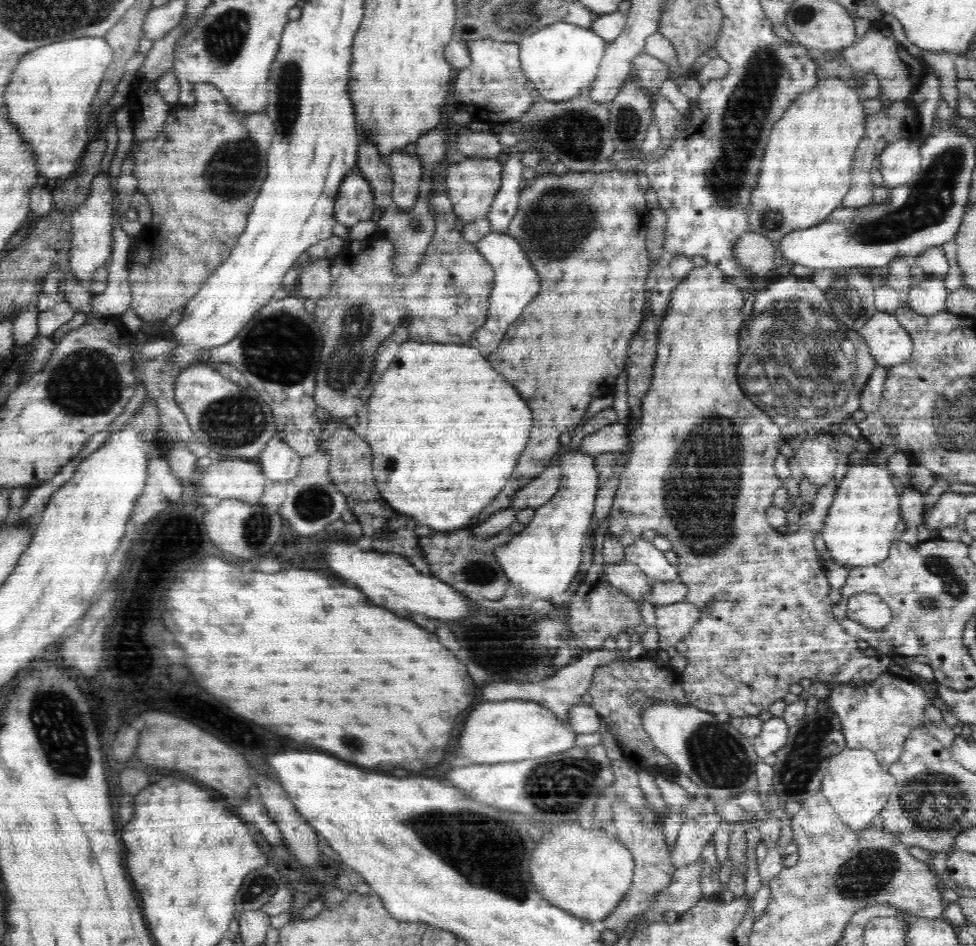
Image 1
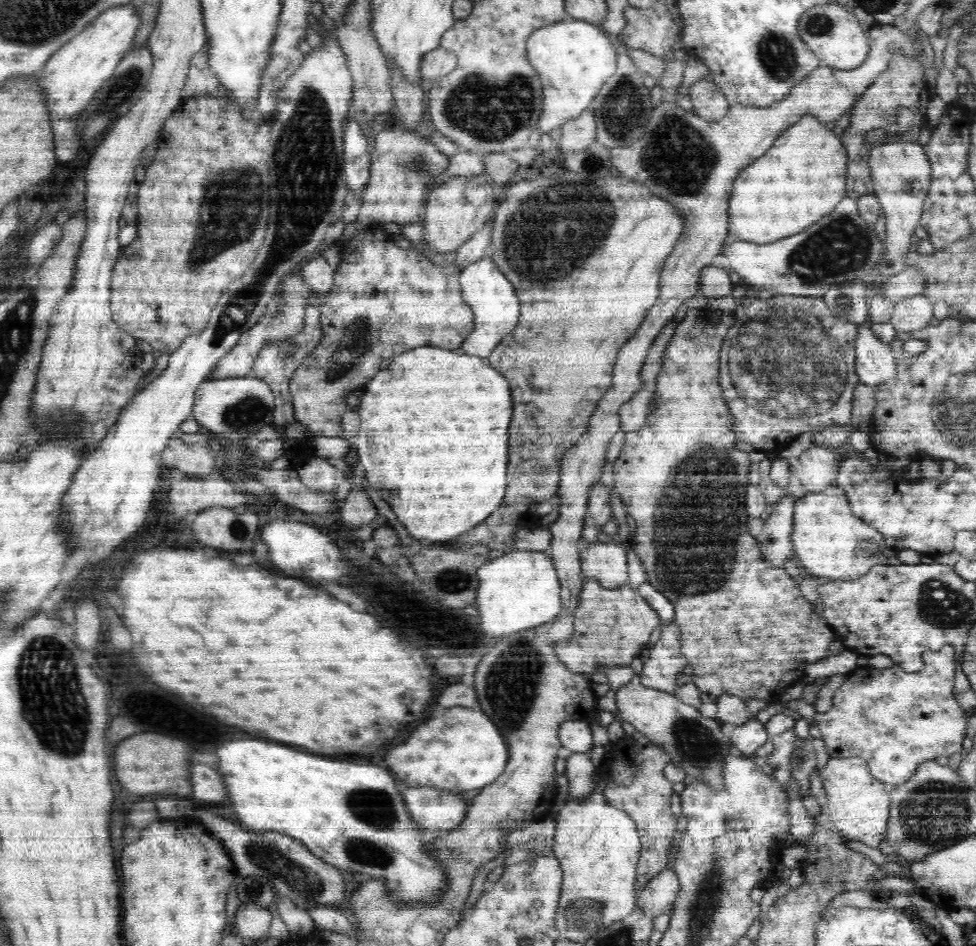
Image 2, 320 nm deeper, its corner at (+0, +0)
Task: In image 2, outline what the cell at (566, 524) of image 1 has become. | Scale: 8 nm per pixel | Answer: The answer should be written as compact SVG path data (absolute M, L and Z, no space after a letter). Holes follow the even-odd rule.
M514 549L496 559L487 559L484 564L479 566L477 577L480 584L476 591L478 624L480 624L480 630L484 632L484 636L488 636L488 638L510 636L510 634L516 634L522 630L536 628L540 624L552 621L562 610L560 581L547 552Z

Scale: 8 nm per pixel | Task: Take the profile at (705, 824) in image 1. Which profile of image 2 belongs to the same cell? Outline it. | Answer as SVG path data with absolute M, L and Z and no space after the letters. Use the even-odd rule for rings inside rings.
M672 869L658 872L641 890L637 890L637 906L646 917L660 917L673 907L680 883Z

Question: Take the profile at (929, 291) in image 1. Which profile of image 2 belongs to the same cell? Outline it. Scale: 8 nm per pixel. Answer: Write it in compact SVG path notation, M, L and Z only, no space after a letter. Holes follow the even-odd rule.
M923 294L904 298L892 308L890 325L897 334L924 330L927 325L935 323L934 305Z

